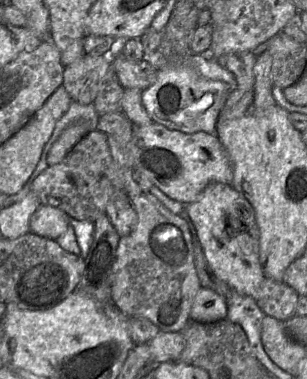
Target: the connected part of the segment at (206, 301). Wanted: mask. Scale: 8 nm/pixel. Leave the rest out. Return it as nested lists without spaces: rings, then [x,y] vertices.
[[[201,286],[191,306],[190,320],[212,323],[227,318],[227,313],[227,299],[214,290]]]

